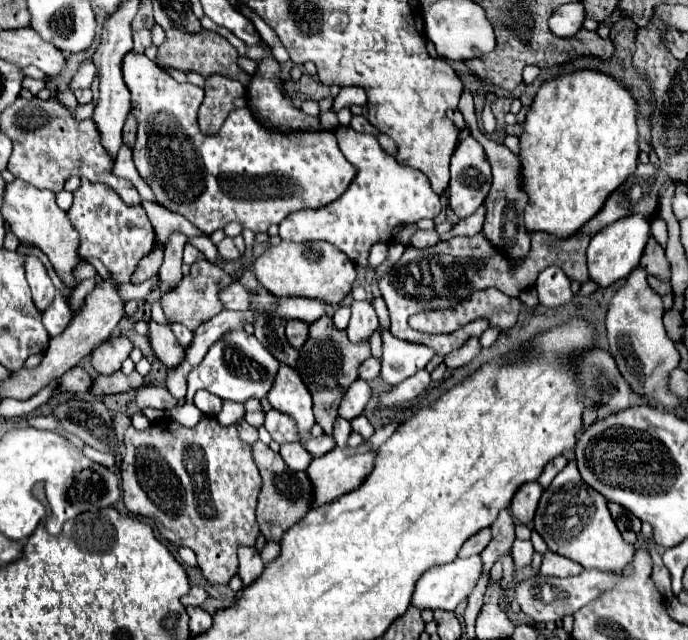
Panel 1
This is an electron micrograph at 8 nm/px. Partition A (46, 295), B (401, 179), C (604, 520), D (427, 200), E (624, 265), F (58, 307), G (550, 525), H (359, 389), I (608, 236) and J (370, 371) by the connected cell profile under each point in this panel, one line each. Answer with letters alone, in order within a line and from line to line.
A
B D
C G
E I
F
H
J

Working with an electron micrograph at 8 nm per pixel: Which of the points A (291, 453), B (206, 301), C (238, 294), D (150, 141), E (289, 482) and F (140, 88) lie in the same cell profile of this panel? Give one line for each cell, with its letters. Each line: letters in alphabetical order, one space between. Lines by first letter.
A
B
C
D F
E

